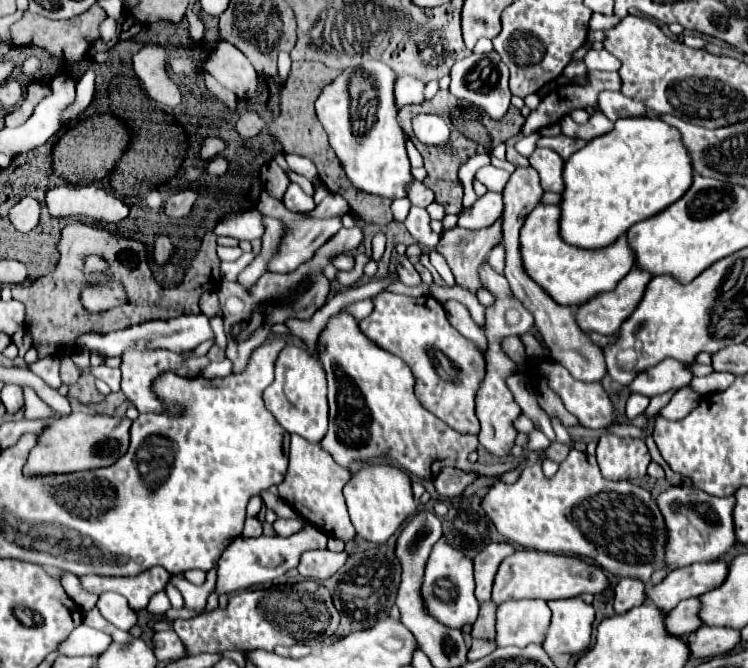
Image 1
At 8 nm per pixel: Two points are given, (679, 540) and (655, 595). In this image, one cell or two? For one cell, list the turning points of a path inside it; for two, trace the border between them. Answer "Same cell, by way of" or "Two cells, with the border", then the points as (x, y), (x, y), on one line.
Two cells, with the border (651, 583), (657, 584), (661, 582), (672, 570), (698, 562), (718, 560)

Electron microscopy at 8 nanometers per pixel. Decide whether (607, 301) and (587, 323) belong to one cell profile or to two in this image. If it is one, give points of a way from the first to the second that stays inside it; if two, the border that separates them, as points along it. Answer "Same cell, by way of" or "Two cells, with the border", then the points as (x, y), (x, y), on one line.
Same cell, by way of (595, 303), (583, 322)

